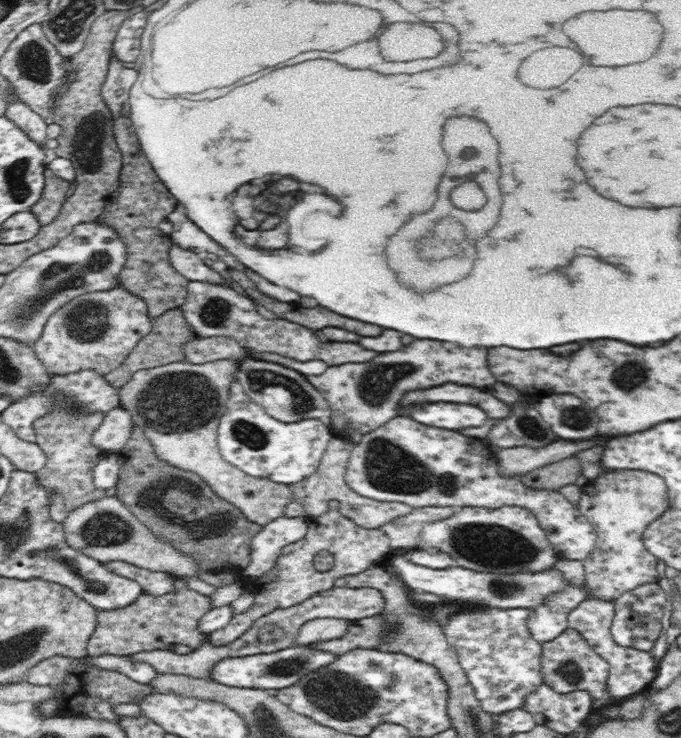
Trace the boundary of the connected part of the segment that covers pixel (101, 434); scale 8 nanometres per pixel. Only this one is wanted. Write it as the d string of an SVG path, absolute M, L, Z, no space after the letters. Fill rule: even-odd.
M118 406L108 414L104 414L100 428L96 428L92 436L92 446L100 448L106 454L116 454L124 450L124 446L128 444L132 430L134 430L132 414L122 406Z

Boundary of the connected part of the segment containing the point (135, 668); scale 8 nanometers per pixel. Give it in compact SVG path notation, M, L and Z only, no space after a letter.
M86 656L84 662L94 664L98 668L104 668L104 670L114 670L114 672L126 674L128 678L132 678L144 686L150 686L150 682L158 676L158 672L150 664L134 664L124 656L120 656L120 658L118 656L100 656L100 658Z

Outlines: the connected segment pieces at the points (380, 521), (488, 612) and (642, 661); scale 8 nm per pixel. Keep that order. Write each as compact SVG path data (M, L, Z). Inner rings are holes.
M334 436L328 444L328 450L324 452L324 458L320 462L320 468L308 476L304 482L300 484L288 484L288 488L292 490L292 494L296 496L292 500L292 504L296 502L296 506L300 506L304 510L306 518L312 516L322 516L330 510L338 510L342 516L354 520L358 526L362 528L370 528L370 530L378 530L384 524L396 520L396 518L404 518L410 516L414 512L414 508L400 504L400 502L376 502L376 500L366 500L364 496L360 496L358 492L354 492L348 482L346 482L346 470L348 470L348 462L350 456L354 452L356 444L348 442L348 440L340 440L338 436Z
M486 608L482 612L458 614L444 626L444 634L456 650L484 714L502 716L520 710L524 698L546 684L542 674L542 644L528 630L528 614L528 608Z
M600 598L584 600L578 608L574 608L570 612L568 626L574 628L574 632L580 632L582 638L596 650L596 654L600 654L604 660L608 660L610 672L608 672L608 680L606 680L606 690L608 690L610 698L620 700L620 698L630 698L630 696L636 696L636 694L648 690L658 674L660 660L656 660L652 656L652 652L648 652L648 650L638 650L632 646L616 644L612 630L610 630L614 616L616 616L614 600L600 600Z

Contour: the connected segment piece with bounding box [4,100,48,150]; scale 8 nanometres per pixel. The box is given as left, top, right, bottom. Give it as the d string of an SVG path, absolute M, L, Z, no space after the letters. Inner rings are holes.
M22 100L12 102L6 108L6 118L10 118L12 122L16 122L36 144L40 144L46 150L46 142L48 142L48 120L44 120L44 116L40 116L38 112L34 112L30 106L26 106Z

